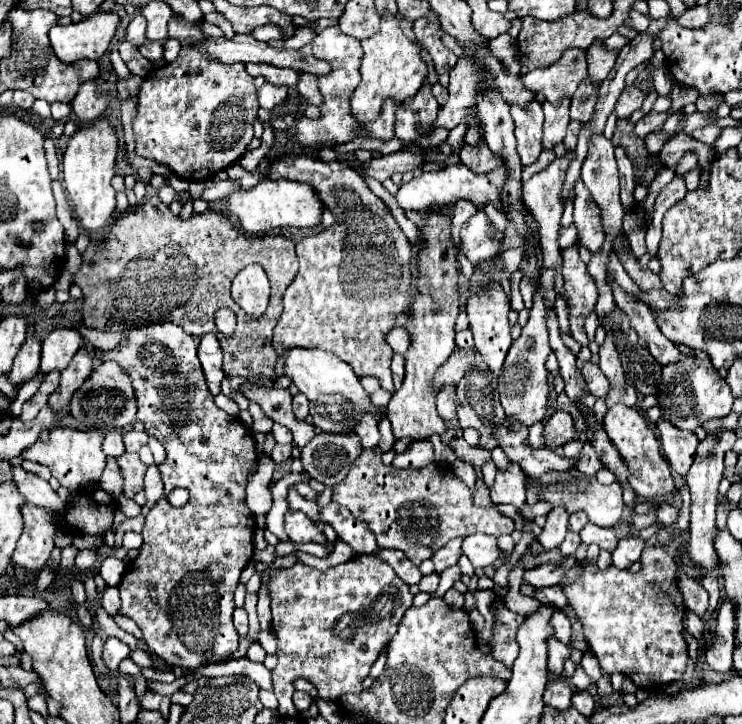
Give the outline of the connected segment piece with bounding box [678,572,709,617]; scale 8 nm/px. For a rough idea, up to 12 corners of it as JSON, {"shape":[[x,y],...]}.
{"shape":[[684,572],[678,580],[685,607],[703,617],[709,593]]}

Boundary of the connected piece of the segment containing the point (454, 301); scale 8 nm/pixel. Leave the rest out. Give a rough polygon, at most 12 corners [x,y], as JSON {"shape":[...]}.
{"shape":[[449,221],[421,231],[419,297],[405,327],[405,381],[389,401],[395,439],[449,425],[435,371],[455,349],[459,313]]}

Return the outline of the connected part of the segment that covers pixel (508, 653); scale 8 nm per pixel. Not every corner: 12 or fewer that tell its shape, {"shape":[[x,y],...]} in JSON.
{"shape":[[493,603],[495,623],[489,639],[495,661],[511,669],[515,631],[525,615]]}

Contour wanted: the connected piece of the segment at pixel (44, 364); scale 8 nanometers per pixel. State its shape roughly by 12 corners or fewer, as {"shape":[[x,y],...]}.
{"shape":[[53,329],[41,343],[41,371],[65,369],[83,337]]}

